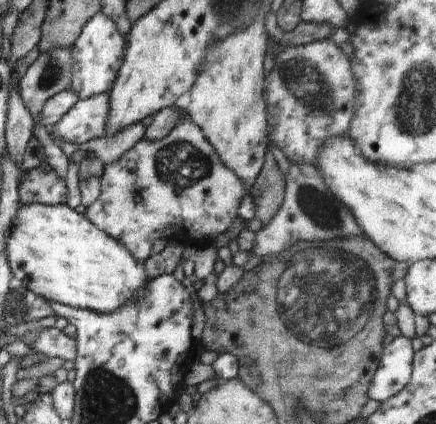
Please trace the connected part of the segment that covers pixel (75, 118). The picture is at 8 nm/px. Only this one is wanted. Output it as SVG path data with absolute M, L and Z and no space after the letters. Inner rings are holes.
M107 92L92 96L77 103L54 125L59 139L86 146L95 139L106 135L109 123L111 96Z

